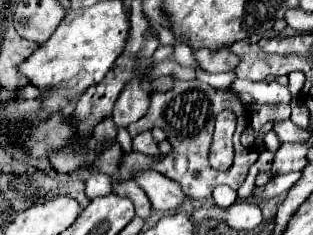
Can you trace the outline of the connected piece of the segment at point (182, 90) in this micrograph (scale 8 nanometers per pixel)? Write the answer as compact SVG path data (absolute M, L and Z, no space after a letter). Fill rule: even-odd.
M176 79L174 87L170 91L152 93L150 107L148 107L146 115L128 127L132 137L136 137L142 131L150 131L152 127L162 127L164 133L168 135L172 151L168 155L148 157L146 161L134 157L134 159L128 159L128 165L130 167L150 167L150 169L160 171L164 177L180 183L184 195L194 201L210 199L212 191L218 185L228 185L234 191L238 191L248 175L250 165L258 159L258 151L256 151L256 155L246 153L246 159L232 161L230 169L226 169L226 171L216 171L212 165L208 165L208 145L210 145L212 133L214 133L214 119L224 109L232 109L234 113L238 113L238 117L246 117L244 129L248 129L250 117L248 117L246 105L240 101L240 97L236 97L236 93L230 93L228 89L216 89L216 87L200 83L196 79L194 81Z

